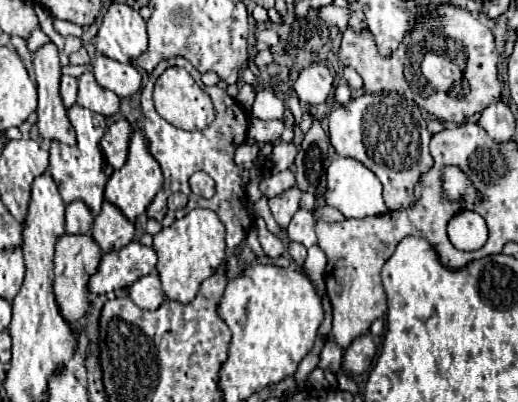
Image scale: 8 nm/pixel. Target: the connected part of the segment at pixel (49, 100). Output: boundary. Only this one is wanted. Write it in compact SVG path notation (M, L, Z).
M45 43L33 53L33 71L35 83L39 89L39 107L37 107L37 127L41 137L61 143L75 143L75 131L67 119L67 111L63 107L59 95L59 49L55 43Z

